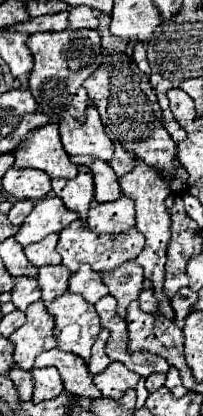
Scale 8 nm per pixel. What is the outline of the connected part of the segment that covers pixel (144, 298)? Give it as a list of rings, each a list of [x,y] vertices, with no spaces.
[[[142,290],[138,302],[140,302],[140,308],[142,308],[144,312],[152,312],[152,310],[156,308],[156,298],[154,298],[152,290]]]

